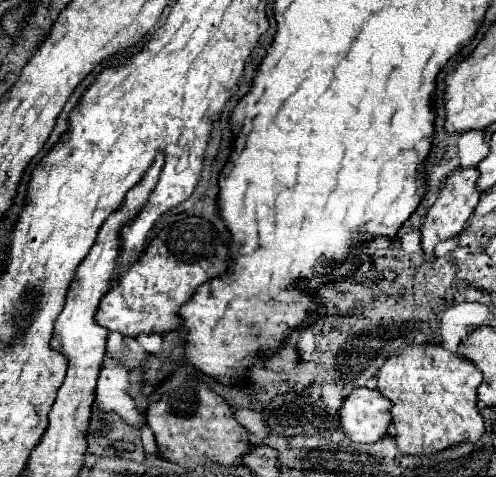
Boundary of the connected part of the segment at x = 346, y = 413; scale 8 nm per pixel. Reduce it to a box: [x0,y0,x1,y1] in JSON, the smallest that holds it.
[339,388,391,444]

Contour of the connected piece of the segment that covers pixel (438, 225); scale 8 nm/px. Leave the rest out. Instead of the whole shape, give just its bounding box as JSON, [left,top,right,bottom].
[421,168,479,256]

